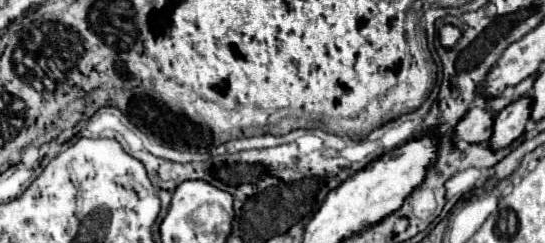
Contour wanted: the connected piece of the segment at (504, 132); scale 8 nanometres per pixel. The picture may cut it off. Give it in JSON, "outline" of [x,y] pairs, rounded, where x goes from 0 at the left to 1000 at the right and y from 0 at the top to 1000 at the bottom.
{"outline":[[[971,391],[952,399],[949,416],[934,424],[919,465],[908,481],[901,613],[919,613],[938,597],[963,547],[963,514],[971,506]]]}

